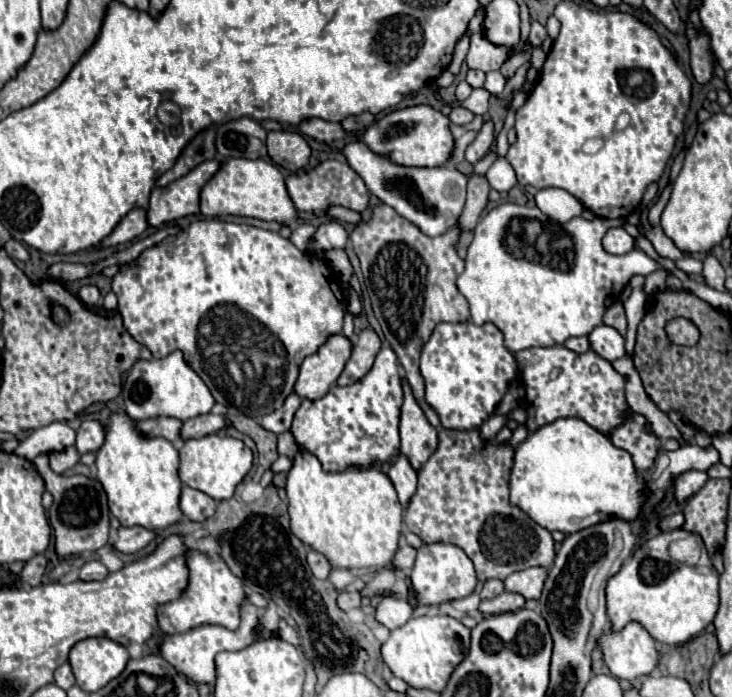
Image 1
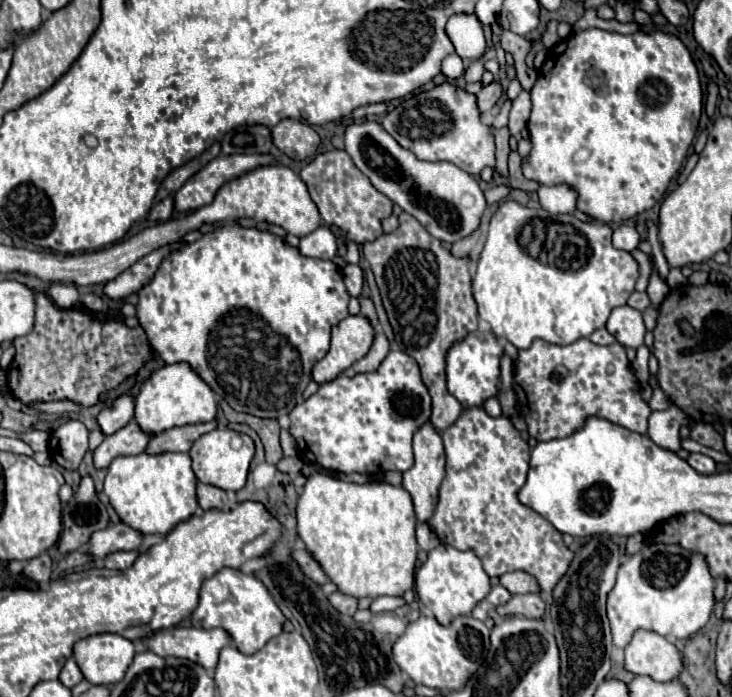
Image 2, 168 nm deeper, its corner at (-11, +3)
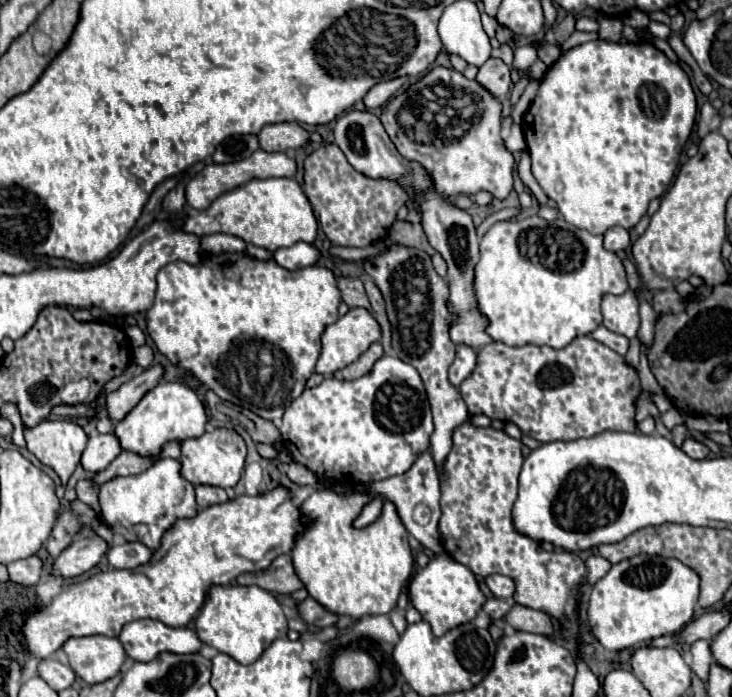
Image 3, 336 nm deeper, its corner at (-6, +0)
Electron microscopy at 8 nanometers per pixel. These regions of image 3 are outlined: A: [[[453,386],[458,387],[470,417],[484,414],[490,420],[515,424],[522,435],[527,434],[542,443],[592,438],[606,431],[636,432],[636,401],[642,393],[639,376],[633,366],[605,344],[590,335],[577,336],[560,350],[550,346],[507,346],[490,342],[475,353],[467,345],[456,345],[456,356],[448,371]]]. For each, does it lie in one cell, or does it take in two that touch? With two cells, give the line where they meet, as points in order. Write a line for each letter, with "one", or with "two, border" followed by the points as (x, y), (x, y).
A: two, border (476, 352), (473, 371), (457, 386)

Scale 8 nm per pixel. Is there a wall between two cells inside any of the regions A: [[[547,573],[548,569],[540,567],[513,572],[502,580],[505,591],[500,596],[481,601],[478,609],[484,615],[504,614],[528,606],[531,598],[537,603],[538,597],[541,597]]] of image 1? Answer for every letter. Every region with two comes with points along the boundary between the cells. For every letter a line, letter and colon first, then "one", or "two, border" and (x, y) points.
A: two, border (505, 591), (519, 593), (528, 602)

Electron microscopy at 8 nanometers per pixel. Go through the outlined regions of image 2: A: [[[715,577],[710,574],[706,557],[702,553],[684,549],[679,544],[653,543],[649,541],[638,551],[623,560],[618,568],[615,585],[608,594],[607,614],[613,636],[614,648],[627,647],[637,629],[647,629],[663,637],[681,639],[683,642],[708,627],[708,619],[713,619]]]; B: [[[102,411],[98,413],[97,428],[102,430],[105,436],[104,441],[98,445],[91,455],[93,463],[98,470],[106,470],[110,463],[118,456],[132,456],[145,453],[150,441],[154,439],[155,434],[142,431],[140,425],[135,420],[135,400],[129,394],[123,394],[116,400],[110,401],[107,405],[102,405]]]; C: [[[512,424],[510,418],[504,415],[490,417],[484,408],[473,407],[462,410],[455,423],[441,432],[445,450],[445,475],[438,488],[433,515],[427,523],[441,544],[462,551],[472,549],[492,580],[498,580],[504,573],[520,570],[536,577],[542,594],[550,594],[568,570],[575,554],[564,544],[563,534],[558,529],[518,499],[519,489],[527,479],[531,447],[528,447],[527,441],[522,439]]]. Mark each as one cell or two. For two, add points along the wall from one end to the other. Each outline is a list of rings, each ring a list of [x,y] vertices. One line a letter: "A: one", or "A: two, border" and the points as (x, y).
A: one
B: two, border (134, 420), (129, 420), (123, 426), (105, 436)
C: one

